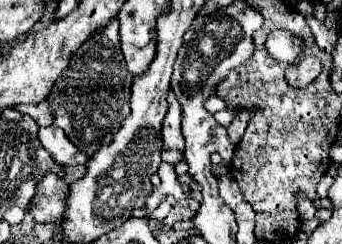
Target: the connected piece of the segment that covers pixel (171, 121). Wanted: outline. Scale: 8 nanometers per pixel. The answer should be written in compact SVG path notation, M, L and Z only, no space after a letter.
M170 91L168 95L168 113L162 123L162 139L166 149L178 149L184 151L184 137L180 133L180 119L182 119L182 109L180 103L176 101L174 93Z

